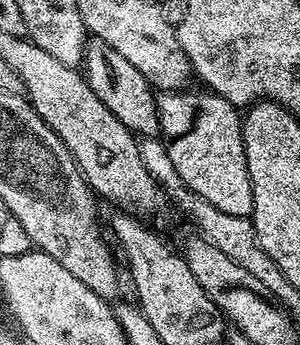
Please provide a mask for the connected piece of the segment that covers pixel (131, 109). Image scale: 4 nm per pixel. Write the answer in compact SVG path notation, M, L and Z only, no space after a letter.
M93 39L85 47L84 59L82 61L82 71L87 80L90 90L102 98L102 106L122 122L133 134L140 138L152 138L160 132L160 119L156 109L157 93L154 91L148 80L118 54L108 44L103 44L101 40Z

